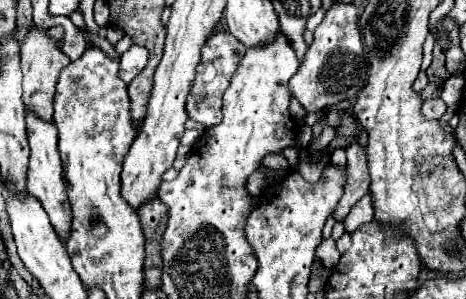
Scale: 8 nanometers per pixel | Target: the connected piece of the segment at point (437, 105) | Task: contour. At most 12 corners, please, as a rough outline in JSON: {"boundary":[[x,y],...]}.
{"boundary":[[441,98],[427,100],[421,106],[423,116],[441,118],[447,110]]}

